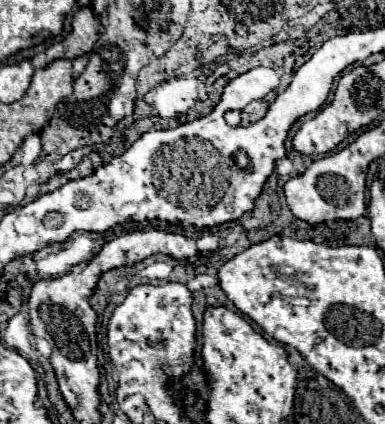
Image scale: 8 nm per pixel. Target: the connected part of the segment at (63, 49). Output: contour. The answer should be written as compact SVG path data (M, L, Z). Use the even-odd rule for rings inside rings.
M82 6L74 16L72 16L72 32L66 34L60 42L54 42L46 50L48 62L54 58L76 58L92 50L96 40L100 38L100 16L94 14L92 6Z

